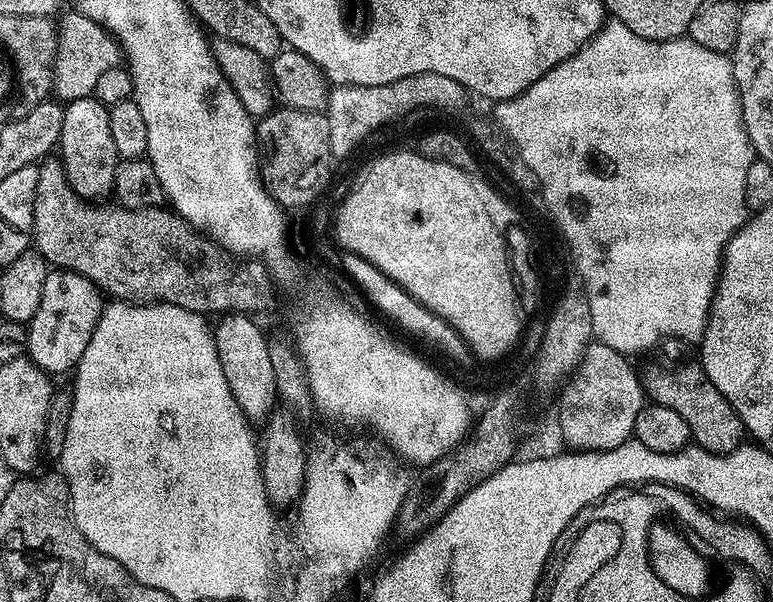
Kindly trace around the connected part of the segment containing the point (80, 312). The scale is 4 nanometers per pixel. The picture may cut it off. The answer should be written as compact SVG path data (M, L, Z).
M67 270L49 271L46 286L42 286L42 306L38 306L38 314L27 325L27 355L44 372L71 373L80 363L105 303L105 297L90 278Z

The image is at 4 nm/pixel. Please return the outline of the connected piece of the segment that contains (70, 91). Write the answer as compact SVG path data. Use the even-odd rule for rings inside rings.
M75 10L66 12L58 20L54 96L60 102L91 96L94 86L98 86L99 76L105 70L117 67L122 60L122 49L112 33L107 32L98 22L86 18L81 12Z

